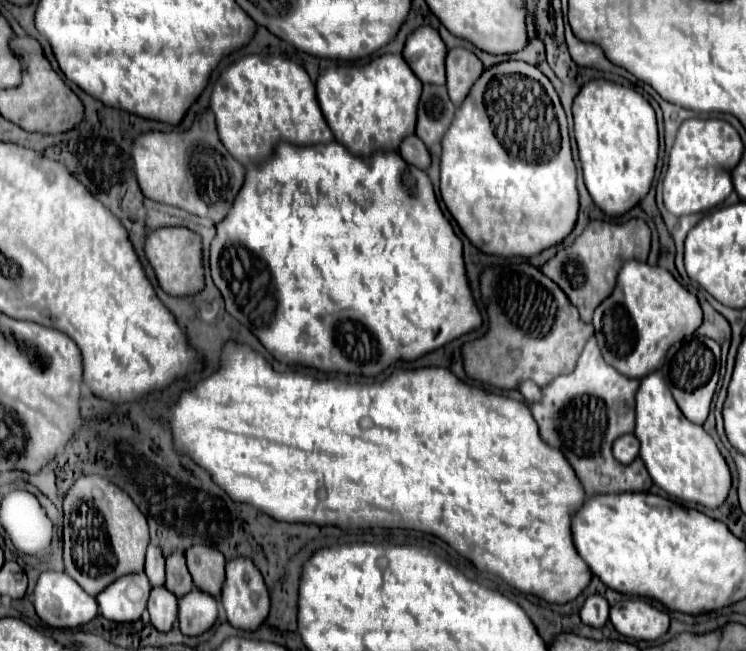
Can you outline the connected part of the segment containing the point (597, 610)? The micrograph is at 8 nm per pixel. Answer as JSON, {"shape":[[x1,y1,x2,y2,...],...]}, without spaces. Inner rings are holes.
{"shape":[[594,594,594,596,588,596,582,610,580,610,580,618,586,626,592,626,592,628,602,628,602,624,606,624,608,620,608,602,606,598]]}

